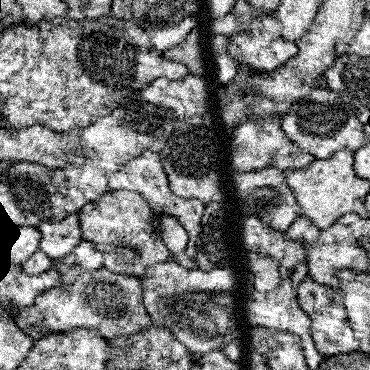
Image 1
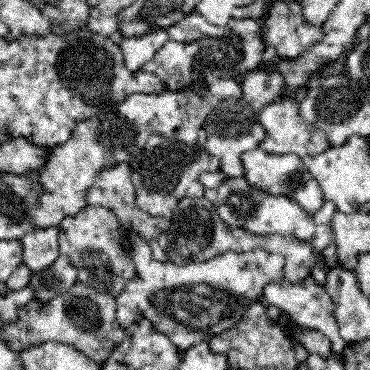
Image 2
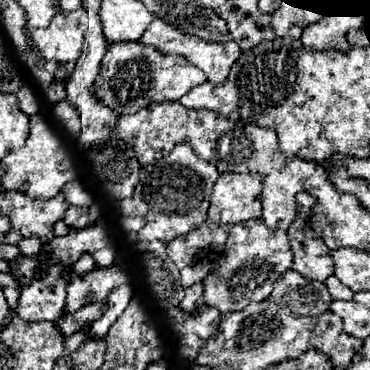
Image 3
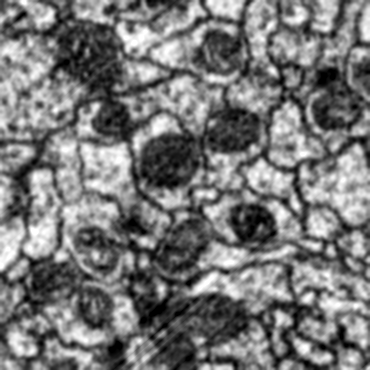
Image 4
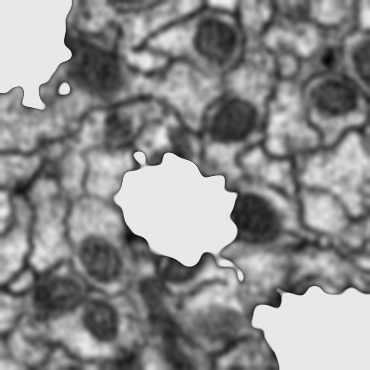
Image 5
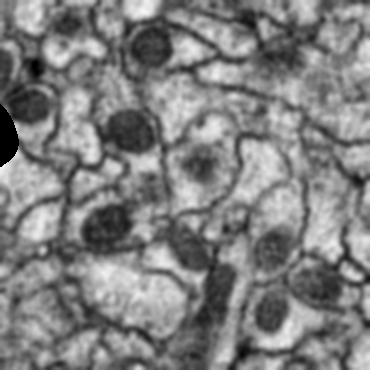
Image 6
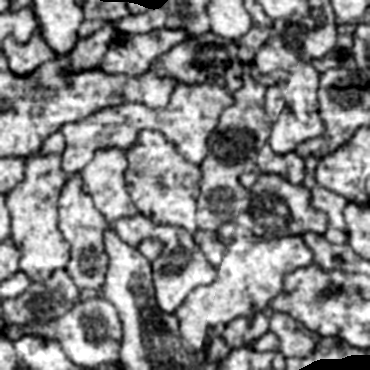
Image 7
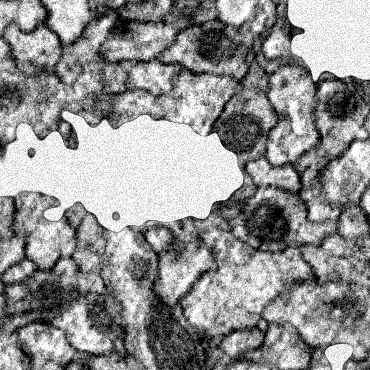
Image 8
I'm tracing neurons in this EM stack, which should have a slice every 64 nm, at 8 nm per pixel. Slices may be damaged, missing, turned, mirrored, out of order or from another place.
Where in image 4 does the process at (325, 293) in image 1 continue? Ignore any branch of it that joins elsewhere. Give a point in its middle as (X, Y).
(356, 329)

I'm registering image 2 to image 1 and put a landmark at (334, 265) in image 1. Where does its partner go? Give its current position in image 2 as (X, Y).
(361, 250)

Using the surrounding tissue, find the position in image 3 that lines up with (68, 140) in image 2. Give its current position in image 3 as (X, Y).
(280, 152)

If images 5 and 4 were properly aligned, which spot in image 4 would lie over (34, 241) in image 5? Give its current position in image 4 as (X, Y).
(30, 231)

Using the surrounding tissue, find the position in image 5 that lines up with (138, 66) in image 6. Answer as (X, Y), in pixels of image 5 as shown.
(227, 56)

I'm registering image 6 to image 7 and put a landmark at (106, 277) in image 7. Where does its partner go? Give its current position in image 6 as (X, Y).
(258, 264)

